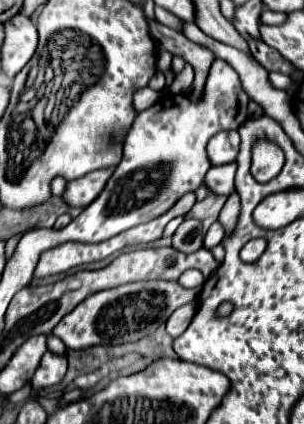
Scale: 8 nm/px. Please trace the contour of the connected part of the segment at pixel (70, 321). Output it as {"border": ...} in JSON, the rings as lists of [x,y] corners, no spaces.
{"border":[[[151,280],[151,282],[133,282],[127,286],[117,286],[115,290],[103,290],[85,298],[71,314],[67,314],[55,328],[53,334],[65,342],[71,350],[83,350],[95,344],[125,344],[137,342],[151,336],[167,318],[183,304],[195,302],[201,292],[199,288],[185,290],[179,282]]]}

